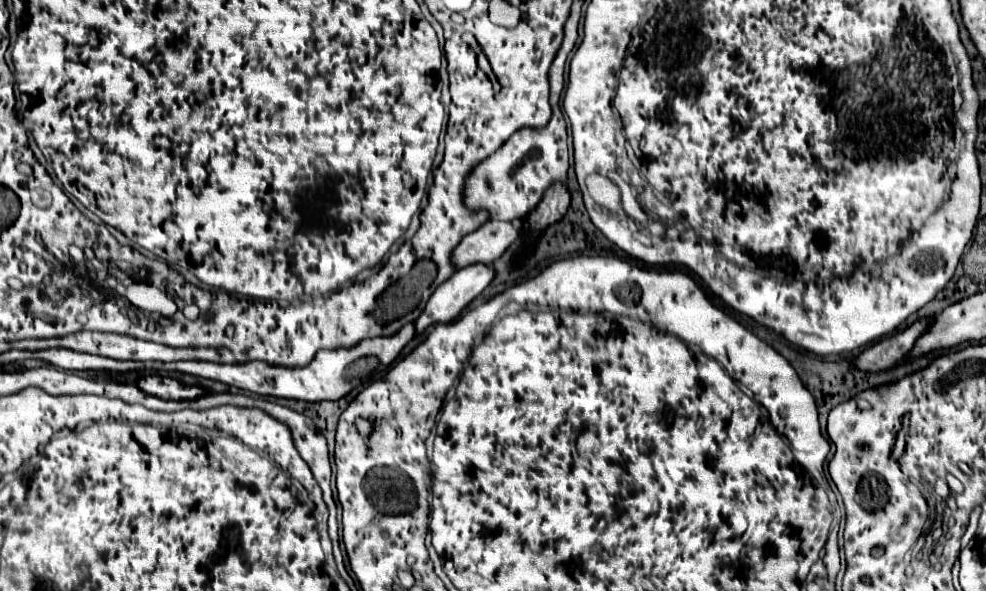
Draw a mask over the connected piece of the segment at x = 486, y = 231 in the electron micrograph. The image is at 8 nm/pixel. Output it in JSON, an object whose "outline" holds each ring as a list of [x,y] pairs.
{"outline":[[[488,221],[454,247],[450,261],[454,269],[476,263],[492,265],[516,239],[520,239],[520,227],[504,221]]]}

